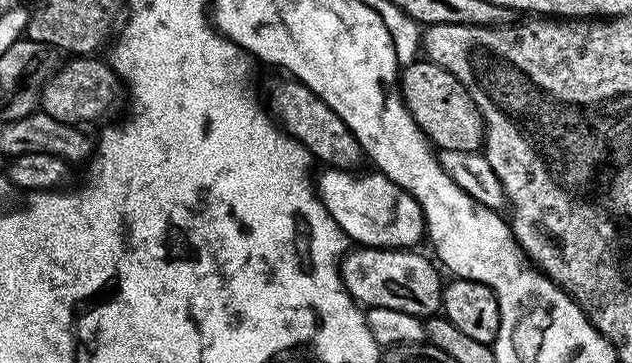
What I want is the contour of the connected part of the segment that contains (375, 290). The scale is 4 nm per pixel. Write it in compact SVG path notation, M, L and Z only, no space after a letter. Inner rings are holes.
M351 248L340 262L344 287L359 306L372 309L392 307L392 311L404 311L413 317L429 319L441 310L444 277L429 256L426 258L418 252L422 251Z

